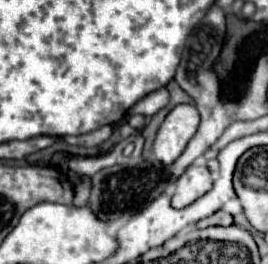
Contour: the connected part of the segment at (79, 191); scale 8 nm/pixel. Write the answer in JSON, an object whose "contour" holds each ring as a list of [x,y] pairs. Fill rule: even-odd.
{"contour":[[[80,176],[74,186],[74,206],[86,206],[90,196],[90,176]]]}

